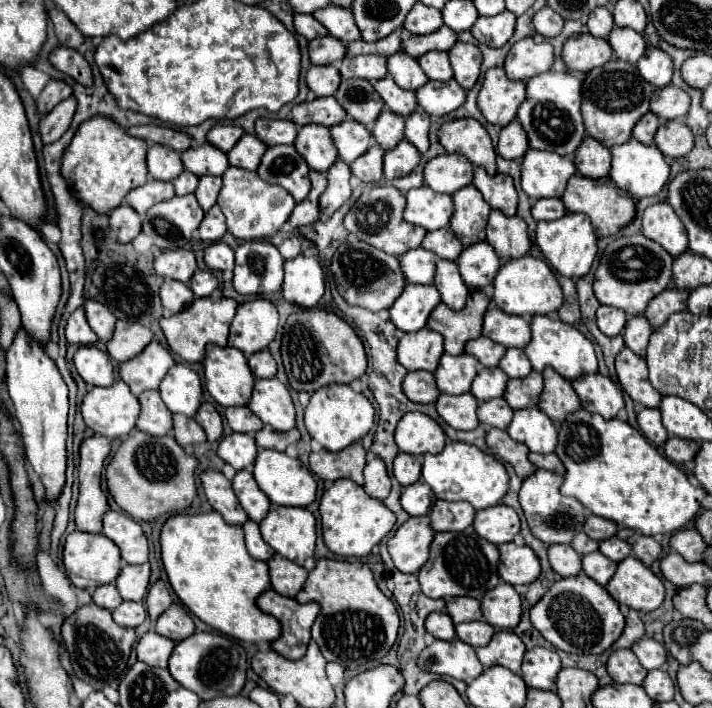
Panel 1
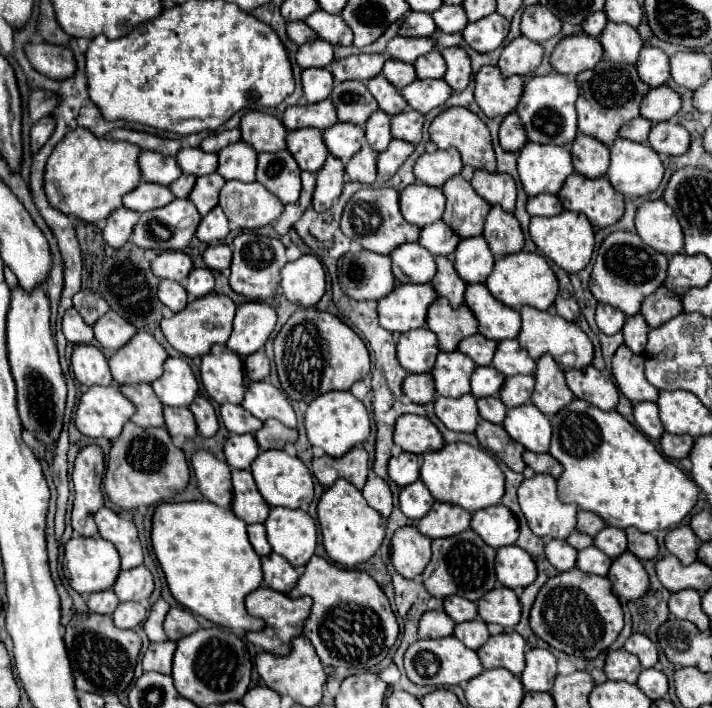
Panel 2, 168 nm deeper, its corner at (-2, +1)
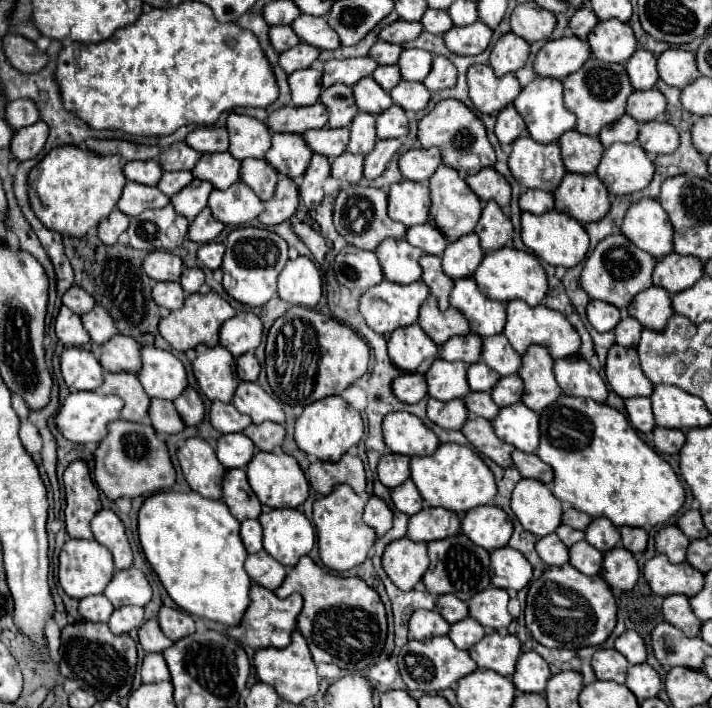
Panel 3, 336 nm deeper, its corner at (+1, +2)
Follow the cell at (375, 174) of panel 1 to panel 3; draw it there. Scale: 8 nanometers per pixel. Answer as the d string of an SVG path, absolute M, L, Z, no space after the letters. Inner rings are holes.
M345 151L335 161L331 161L331 177L355 185L363 177L363 161L365 161L363 155L355 155L355 153Z

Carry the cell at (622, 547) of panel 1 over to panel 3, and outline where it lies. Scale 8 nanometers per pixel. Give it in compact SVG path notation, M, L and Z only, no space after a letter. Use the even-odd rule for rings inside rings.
M605 517L593 519L593 523L585 529L585 539L601 553L607 553L609 549L621 545L619 529L613 527L613 523L609 523L609 519Z

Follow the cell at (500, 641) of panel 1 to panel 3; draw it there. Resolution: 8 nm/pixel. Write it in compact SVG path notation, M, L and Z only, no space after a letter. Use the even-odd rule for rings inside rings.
M495 631L491 635L485 635L475 647L471 647L469 653L481 669L491 669L505 677L511 677L521 653L521 643L515 635Z

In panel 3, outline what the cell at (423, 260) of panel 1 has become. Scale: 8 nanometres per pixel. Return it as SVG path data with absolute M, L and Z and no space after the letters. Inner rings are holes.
M387 239L381 243L381 247L377 247L377 257L385 279L401 285L421 279L421 255L423 251L409 245L405 239Z

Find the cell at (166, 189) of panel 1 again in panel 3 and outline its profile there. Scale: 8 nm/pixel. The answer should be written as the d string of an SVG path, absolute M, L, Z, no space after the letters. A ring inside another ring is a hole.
M129 181L117 203L117 209L125 215L141 215L147 209L161 209L169 203L169 197L159 191L159 187L149 187Z

